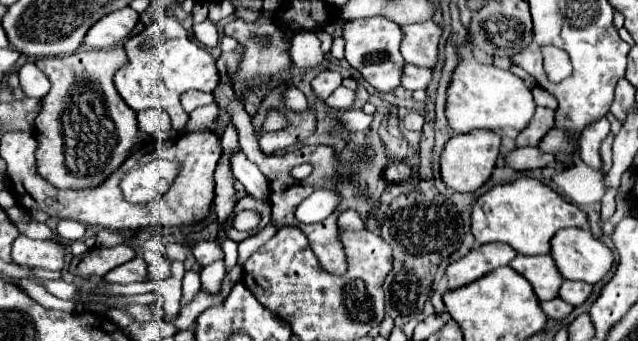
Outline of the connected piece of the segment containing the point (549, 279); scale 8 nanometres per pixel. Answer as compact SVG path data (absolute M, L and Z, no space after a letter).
M518 255L514 261L510 261L510 267L524 275L538 295L540 301L550 301L558 297L562 275L558 267L554 267L554 259L550 255L536 255L536 257L524 257Z

